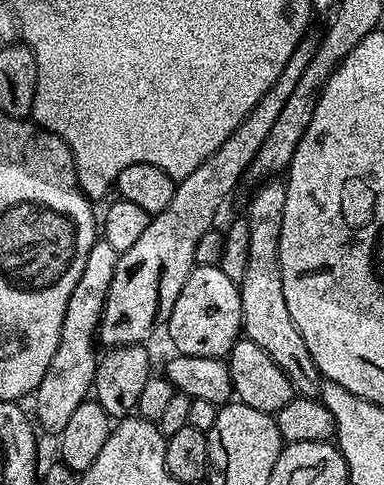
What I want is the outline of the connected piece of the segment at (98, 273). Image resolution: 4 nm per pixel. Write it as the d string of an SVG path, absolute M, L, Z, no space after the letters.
M103 237L97 238L90 249L90 257L86 257L86 265L82 268L82 277L78 277L78 285L74 285L74 293L70 293L70 301L66 301L66 317L62 317L62 333L58 337L58 349L54 349L54 357L42 376L42 381L31 396L31 410L35 422L41 432L58 437L62 429L70 421L70 416L89 398L93 390L92 382L96 376L98 362L98 332L100 318L104 312L106 293L110 289L110 281L114 281L114 269L120 260L120 252Z

